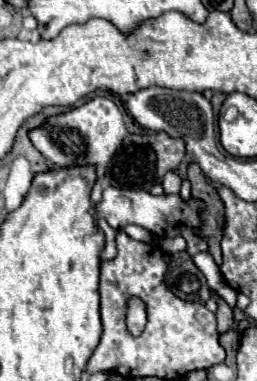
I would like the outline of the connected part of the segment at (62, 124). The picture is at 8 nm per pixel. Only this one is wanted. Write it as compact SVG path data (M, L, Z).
M96 97L82 107L72 109L70 113L52 117L42 125L40 129L30 131L30 139L34 147L56 167L66 169L66 167L78 167L78 165L94 165L98 181L92 189L92 201L98 203L102 199L102 185L100 179L104 177L104 171L112 159L112 155L118 151L120 143L128 135L126 125L122 121L122 113L114 105L112 99L108 97Z

